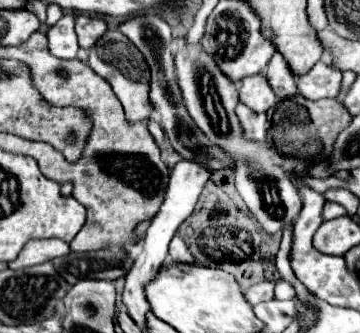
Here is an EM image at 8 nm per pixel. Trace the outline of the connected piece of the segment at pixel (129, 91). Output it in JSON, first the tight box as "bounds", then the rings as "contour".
{"bounds":[87,30,153,122],"contour":[[[107,30],[89,50],[87,64],[95,74],[105,78],[113,86],[115,94],[119,96],[125,108],[129,122],[147,120],[151,116],[153,106],[149,102],[149,70],[147,70],[143,54],[139,54],[139,50],[133,46],[129,38],[125,38],[119,30]]]}

